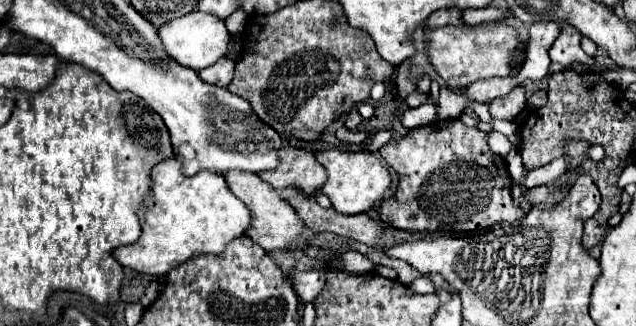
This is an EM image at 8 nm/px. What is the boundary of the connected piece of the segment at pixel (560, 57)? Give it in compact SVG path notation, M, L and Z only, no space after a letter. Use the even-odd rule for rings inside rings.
M569 23L563 25L561 35L555 39L553 47L549 49L549 57L553 63L559 63L563 67L569 67L573 63L581 63L593 69L593 57L589 57L587 53L583 53L581 49L581 33L573 31L573 27L569 27Z

